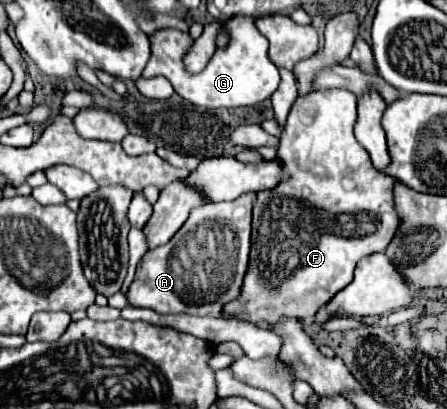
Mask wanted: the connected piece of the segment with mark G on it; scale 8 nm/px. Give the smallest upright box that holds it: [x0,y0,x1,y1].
[143,17,279,109]

